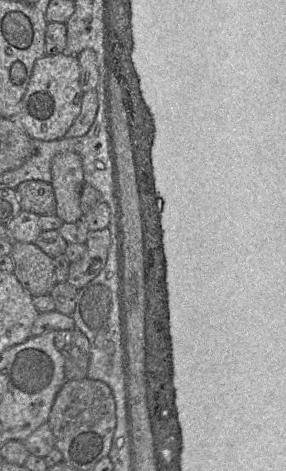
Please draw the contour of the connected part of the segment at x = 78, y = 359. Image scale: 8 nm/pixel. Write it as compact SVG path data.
M76 328L71 330L69 343L61 352L65 360L65 379L76 381L87 378L90 345L86 336Z

